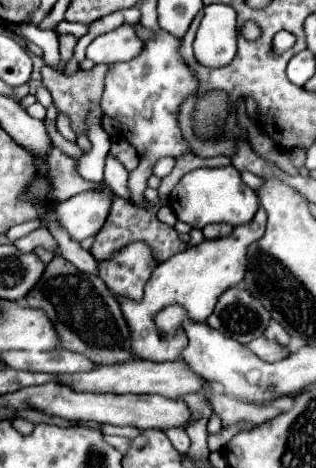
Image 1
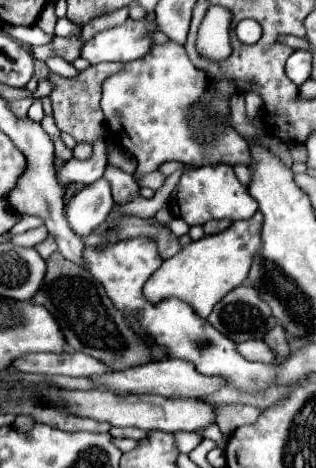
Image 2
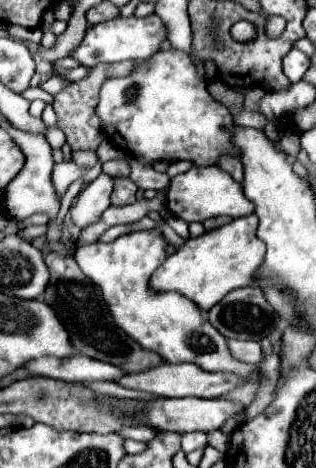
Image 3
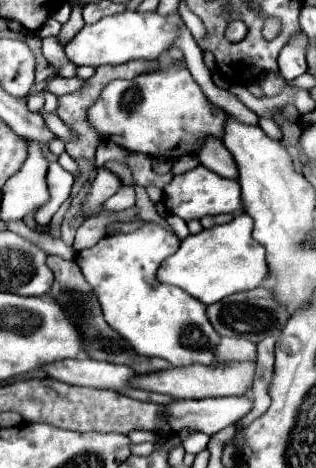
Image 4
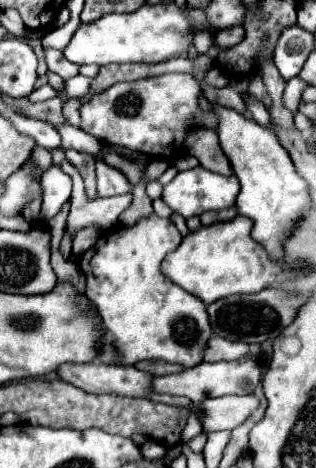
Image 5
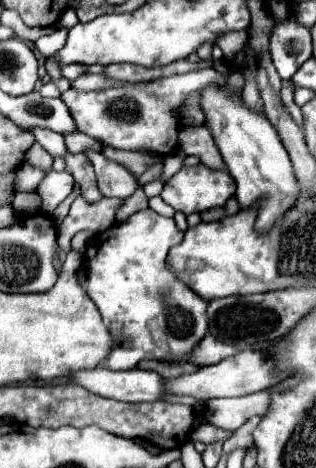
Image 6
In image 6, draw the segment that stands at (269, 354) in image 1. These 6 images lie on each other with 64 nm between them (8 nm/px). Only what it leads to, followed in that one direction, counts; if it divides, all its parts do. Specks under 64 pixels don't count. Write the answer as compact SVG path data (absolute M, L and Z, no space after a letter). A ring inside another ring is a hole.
M204 336L204 340L186 356L186 362L192 362L196 366L208 366L208 364L216 364L228 356L234 356L238 350L230 344L224 344L220 340L216 340L214 336Z

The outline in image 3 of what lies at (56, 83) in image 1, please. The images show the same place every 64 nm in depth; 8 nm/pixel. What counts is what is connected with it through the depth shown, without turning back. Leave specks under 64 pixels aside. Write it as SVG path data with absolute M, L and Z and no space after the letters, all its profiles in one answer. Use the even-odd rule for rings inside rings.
M118 62L118 64L97 64L90 68L90 74L80 81L69 82L66 88L54 96L54 112L58 116L60 130L66 134L66 142L70 144L72 152L78 150L96 150L98 144L104 140L104 132L100 128L100 120L94 112L98 104L98 92L100 92L104 80L116 78L116 76L126 76L134 70L136 62Z

